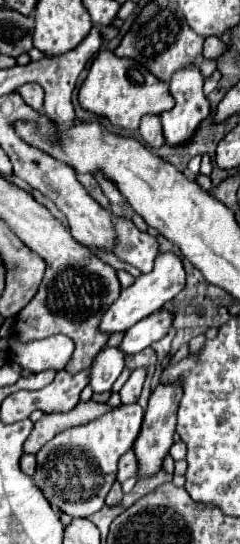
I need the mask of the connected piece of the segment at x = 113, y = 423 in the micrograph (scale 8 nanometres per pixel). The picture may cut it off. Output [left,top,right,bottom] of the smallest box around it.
[35,403,143,517]

